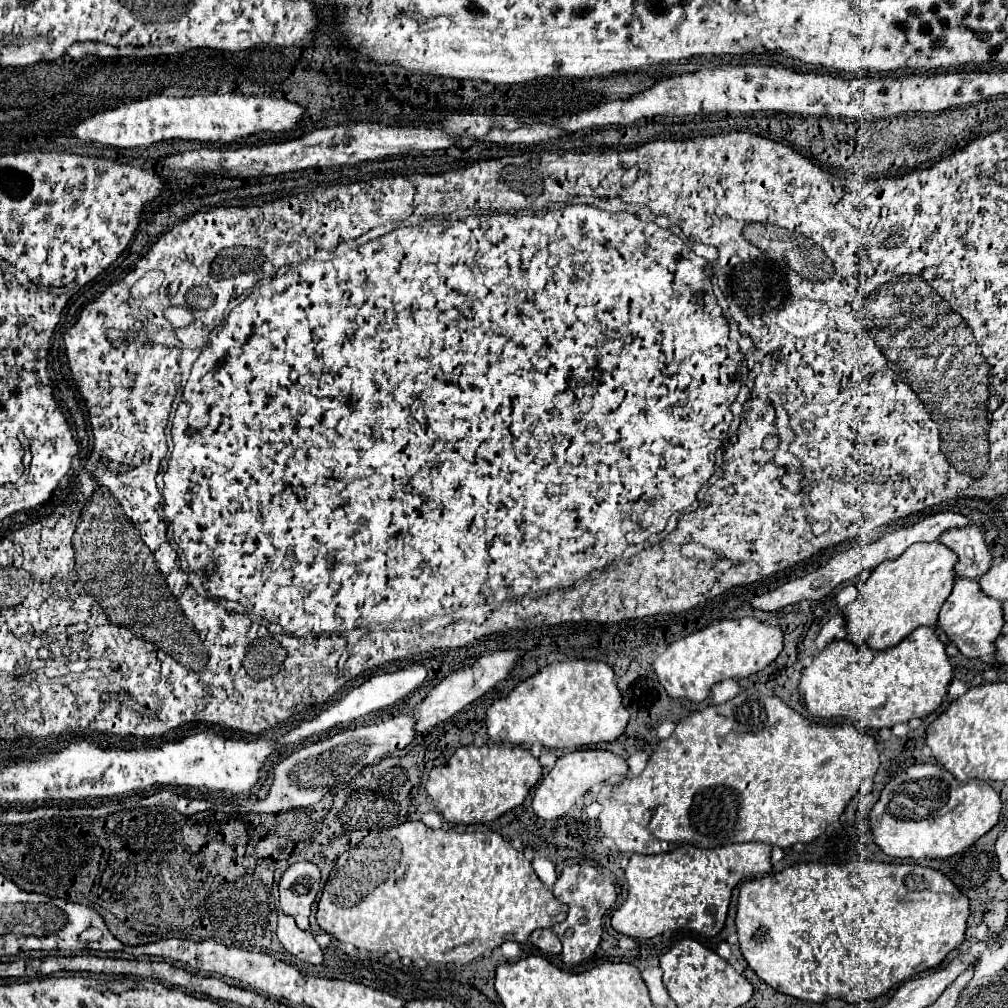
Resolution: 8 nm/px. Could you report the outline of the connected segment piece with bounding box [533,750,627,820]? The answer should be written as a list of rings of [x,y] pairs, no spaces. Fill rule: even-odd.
[[[575,750],[557,760],[553,770],[541,780],[533,796],[533,812],[543,820],[555,820],[563,816],[577,798],[581,798],[593,784],[607,782],[611,776],[625,776],[627,762],[607,750]]]

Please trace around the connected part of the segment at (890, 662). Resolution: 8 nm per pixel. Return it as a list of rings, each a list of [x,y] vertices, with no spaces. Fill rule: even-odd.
[[[919,626],[895,648],[887,648],[881,652],[875,652],[871,648],[857,648],[849,640],[835,640],[827,644],[827,648],[823,648],[817,658],[813,658],[811,666],[803,670],[799,692],[803,692],[807,710],[815,716],[845,716],[857,720],[862,727],[873,730],[893,728],[899,722],[909,722],[911,718],[925,718],[933,714],[947,694],[947,686],[953,678],[951,670],[953,668],[945,654],[945,646],[939,642],[937,634],[929,626]]]

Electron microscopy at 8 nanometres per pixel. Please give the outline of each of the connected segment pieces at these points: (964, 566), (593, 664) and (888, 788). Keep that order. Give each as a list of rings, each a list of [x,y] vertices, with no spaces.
[[[963,526],[945,530],[939,542],[957,554],[955,572],[963,578],[979,578],[991,566],[991,554],[983,540],[983,532],[977,526]]]
[[[567,660],[567,662],[557,662],[557,664],[549,664],[545,668],[541,668],[535,676],[519,682],[505,698],[499,698],[491,704],[489,712],[487,712],[487,730],[489,730],[489,736],[495,744],[519,744],[519,746],[531,746],[533,742],[541,742],[543,746],[547,748],[579,748],[579,746],[585,746],[585,744],[599,744],[599,742],[613,742],[617,740],[623,732],[625,732],[625,726],[629,722],[629,712],[625,710],[623,706],[623,698],[621,698],[621,692],[615,684],[615,674],[613,674],[613,668],[605,662],[599,662],[599,660]]]
[[[915,764],[891,778],[869,812],[877,846],[893,858],[943,860],[975,844],[999,820],[999,794],[983,780],[959,782],[943,766]]]

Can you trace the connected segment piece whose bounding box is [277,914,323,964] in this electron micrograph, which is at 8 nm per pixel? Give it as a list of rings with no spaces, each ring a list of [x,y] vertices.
[[[279,914],[277,938],[279,938],[281,946],[291,956],[295,956],[297,960],[303,960],[303,962],[309,962],[309,964],[321,964],[323,962],[323,952],[321,952],[319,944],[315,942],[315,936],[299,930],[295,920],[291,920],[291,916]]]

